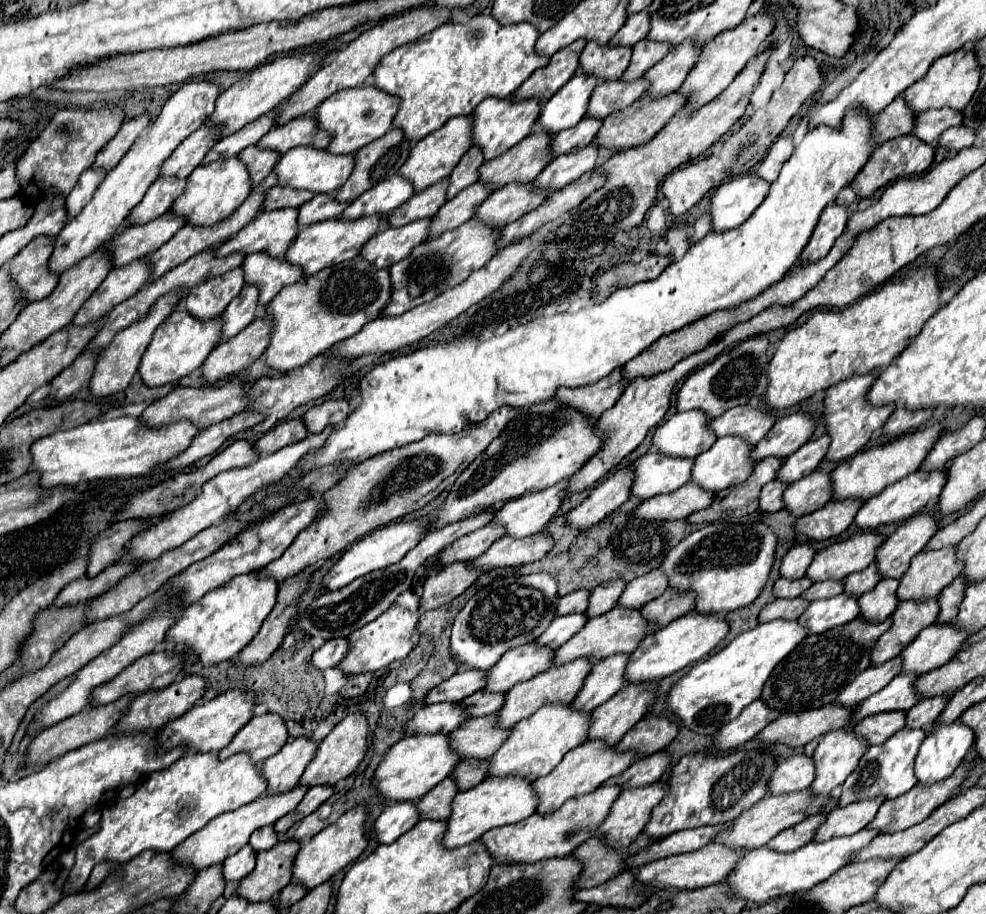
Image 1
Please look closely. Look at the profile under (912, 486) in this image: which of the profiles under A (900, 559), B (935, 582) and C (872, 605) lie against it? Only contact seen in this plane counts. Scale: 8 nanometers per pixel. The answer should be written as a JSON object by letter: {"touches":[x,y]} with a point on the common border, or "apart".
{"A":{"touches":[912,515]},"B":"apart","C":"apart"}

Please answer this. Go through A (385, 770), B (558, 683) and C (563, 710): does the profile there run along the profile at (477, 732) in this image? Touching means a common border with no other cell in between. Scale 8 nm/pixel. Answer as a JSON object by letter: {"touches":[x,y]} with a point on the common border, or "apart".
{"A":{"touches":[452,748]},"B":{"touches":[500,725]},"C":{"touches":[501,744]}}

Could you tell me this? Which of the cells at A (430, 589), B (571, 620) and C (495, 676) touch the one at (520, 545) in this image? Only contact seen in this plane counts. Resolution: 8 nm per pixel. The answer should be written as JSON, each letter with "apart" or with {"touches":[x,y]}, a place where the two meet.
{"A":{"touches":[477,567]},"B":"apart","C":"apart"}

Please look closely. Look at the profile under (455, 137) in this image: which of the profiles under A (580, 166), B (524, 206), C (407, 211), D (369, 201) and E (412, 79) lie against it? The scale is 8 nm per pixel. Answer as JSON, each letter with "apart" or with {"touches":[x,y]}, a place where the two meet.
{"A":"apart","B":"apart","C":{"touches":[431,184]},"D":{"touches":[409,179]},"E":{"touches":[442,126]}}

